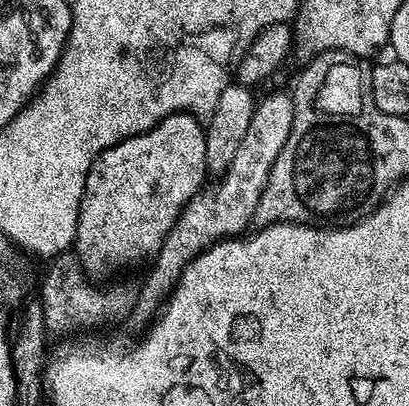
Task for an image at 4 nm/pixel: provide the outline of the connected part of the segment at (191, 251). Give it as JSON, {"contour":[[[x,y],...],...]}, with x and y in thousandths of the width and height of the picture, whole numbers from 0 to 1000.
{"contour":[[[702,224],[670,227],[628,254],[621,291],[611,291],[611,310],[572,379],[572,399],[562,399],[562,409],[531,441],[538,443],[531,453],[511,451],[479,473],[465,498],[455,498],[416,576],[406,576],[396,606],[369,643],[372,663],[342,709],[342,729],[337,719],[328,749],[330,776],[352,778],[372,756],[379,761],[399,751],[421,727],[445,665],[455,665],[455,655],[474,645],[484,626],[538,591],[577,586],[609,569],[606,549],[614,554],[623,544],[631,498],[660,438],[660,419],[670,399],[680,399],[689,360],[699,360],[699,340],[709,340],[709,310],[719,310],[719,261]]]}

